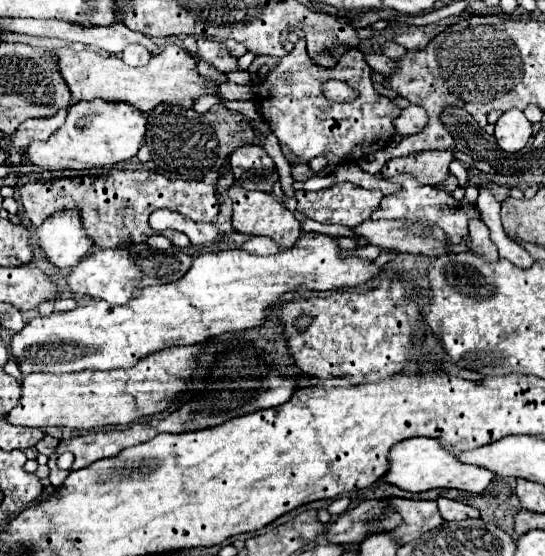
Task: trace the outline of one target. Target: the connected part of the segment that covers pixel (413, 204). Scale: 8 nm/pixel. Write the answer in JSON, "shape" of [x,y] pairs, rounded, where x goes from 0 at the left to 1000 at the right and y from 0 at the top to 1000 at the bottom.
{"shape":[[[736,313],[736,317],[725,317],[725,320],[714,320],[717,327],[732,327],[736,331],[736,345],[721,349],[721,353],[710,353],[699,360],[699,371],[684,381],[681,396],[787,396],[787,399],[798,399],[806,410],[817,414],[820,421],[820,432],[828,439],[842,439],[846,432],[857,432],[861,428],[861,396],[868,392],[879,392],[879,378],[875,371],[861,367],[857,360],[835,360],[824,345],[817,342],[802,342],[794,335],[769,335],[761,320],[747,317],[747,313]]]}

